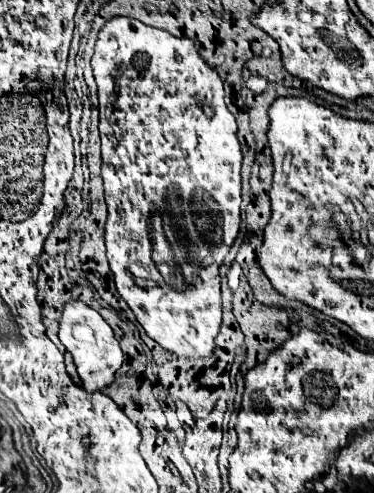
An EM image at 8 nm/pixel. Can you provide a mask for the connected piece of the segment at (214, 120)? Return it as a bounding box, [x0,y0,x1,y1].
[91,17,243,357]

